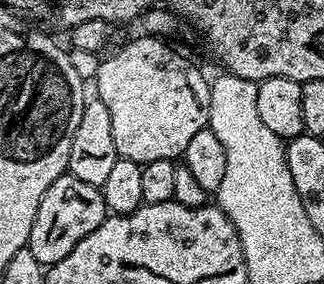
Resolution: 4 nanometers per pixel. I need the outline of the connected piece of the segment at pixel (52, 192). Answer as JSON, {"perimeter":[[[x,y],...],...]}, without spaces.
{"perimeter":[[[65,172],[61,178],[54,180],[50,188],[46,188],[46,196],[42,196],[42,204],[38,204],[38,216],[34,220],[34,228],[30,228],[30,240],[27,249],[34,252],[41,266],[53,266],[62,256],[66,256],[82,240],[82,236],[90,236],[98,224],[106,217],[104,198],[99,186],[86,184]]]}

